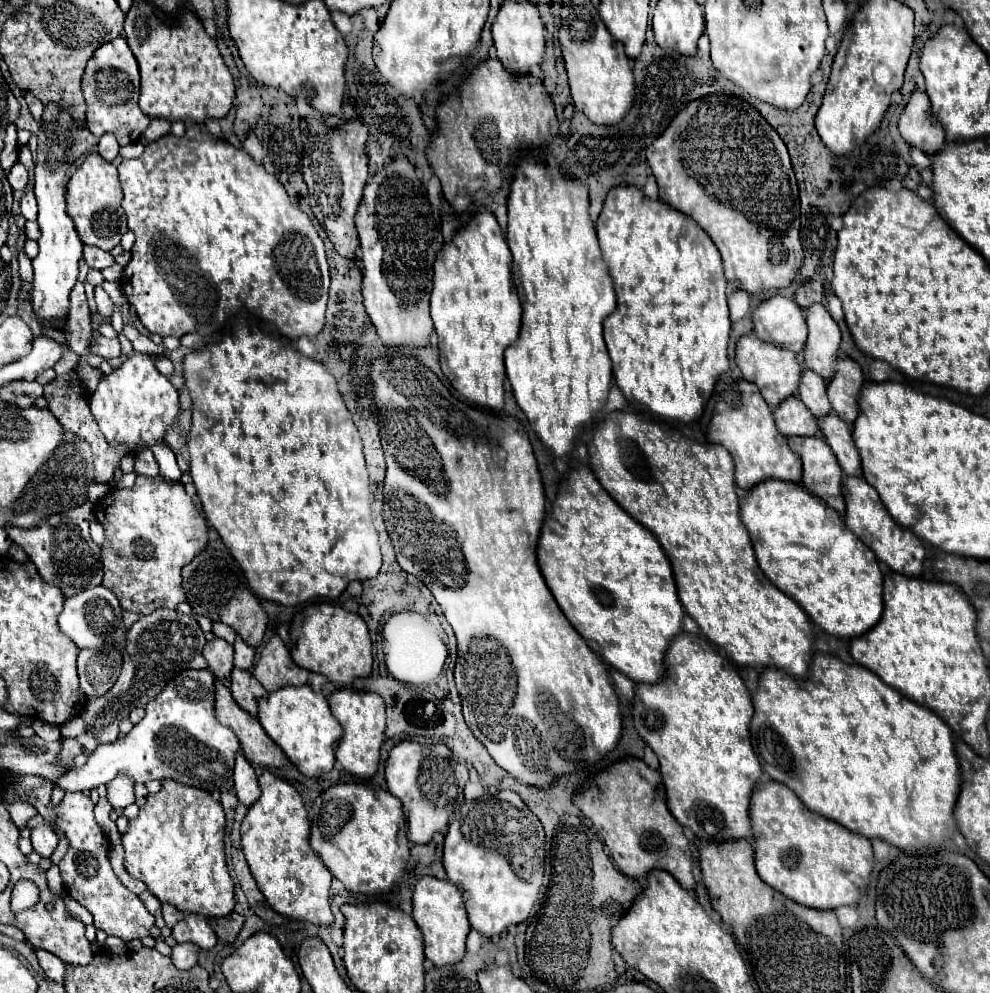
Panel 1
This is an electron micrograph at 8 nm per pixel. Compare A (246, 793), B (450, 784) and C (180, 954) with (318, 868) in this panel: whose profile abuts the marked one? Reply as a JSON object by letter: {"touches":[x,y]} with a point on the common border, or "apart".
{"A":{"touches":[260,792]},"B":"apart","C":"apart"}

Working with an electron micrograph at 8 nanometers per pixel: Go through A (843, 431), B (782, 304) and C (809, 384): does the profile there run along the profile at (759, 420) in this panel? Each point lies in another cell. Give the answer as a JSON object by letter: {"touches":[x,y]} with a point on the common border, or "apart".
{"A":"apart","B":"apart","C":"apart"}

